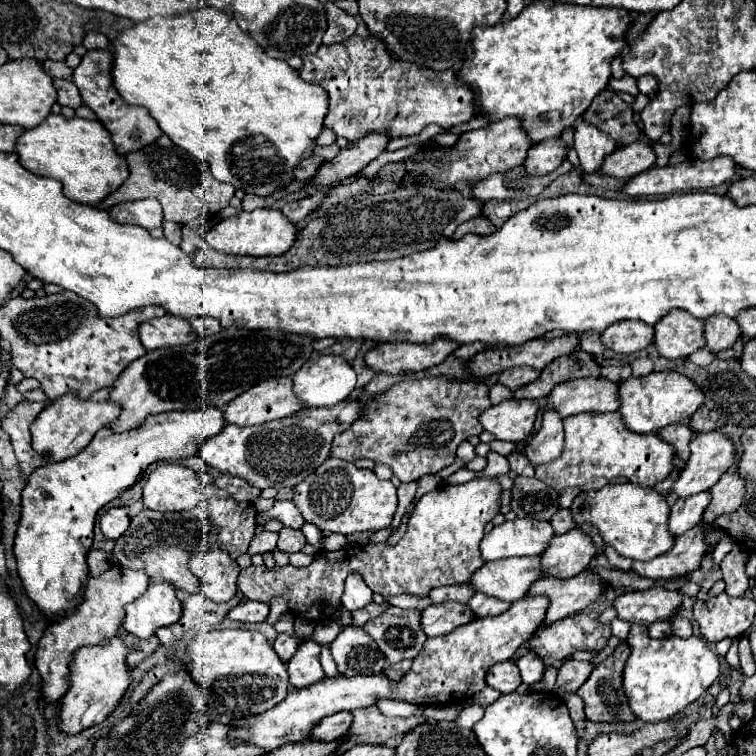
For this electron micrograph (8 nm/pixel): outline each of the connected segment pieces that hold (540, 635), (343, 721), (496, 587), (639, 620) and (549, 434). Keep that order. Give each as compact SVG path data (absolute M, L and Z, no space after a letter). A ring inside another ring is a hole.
M576 614L536 630L532 648L544 660L554 664L576 650L602 650L610 638L610 624L600 624L598 614Z
M340 712L340 714L326 716L326 718L320 720L320 724L312 730L310 740L316 740L316 742L334 742L334 740L338 740L342 734L348 732L350 724L352 724L352 714L350 714L350 712Z
M524 556L524 558L502 558L486 562L478 568L468 586L474 592L504 600L516 602L524 598L530 584L540 578L540 558L538 556Z
M658 584L642 592L622 594L612 602L612 606L616 608L620 620L648 626L658 620L670 620L680 602L682 596L676 590L666 590Z
M546 410L542 428L526 444L524 454L532 466L540 466L540 464L548 464L548 462L556 460L560 456L562 448L564 448L562 418L554 410Z

